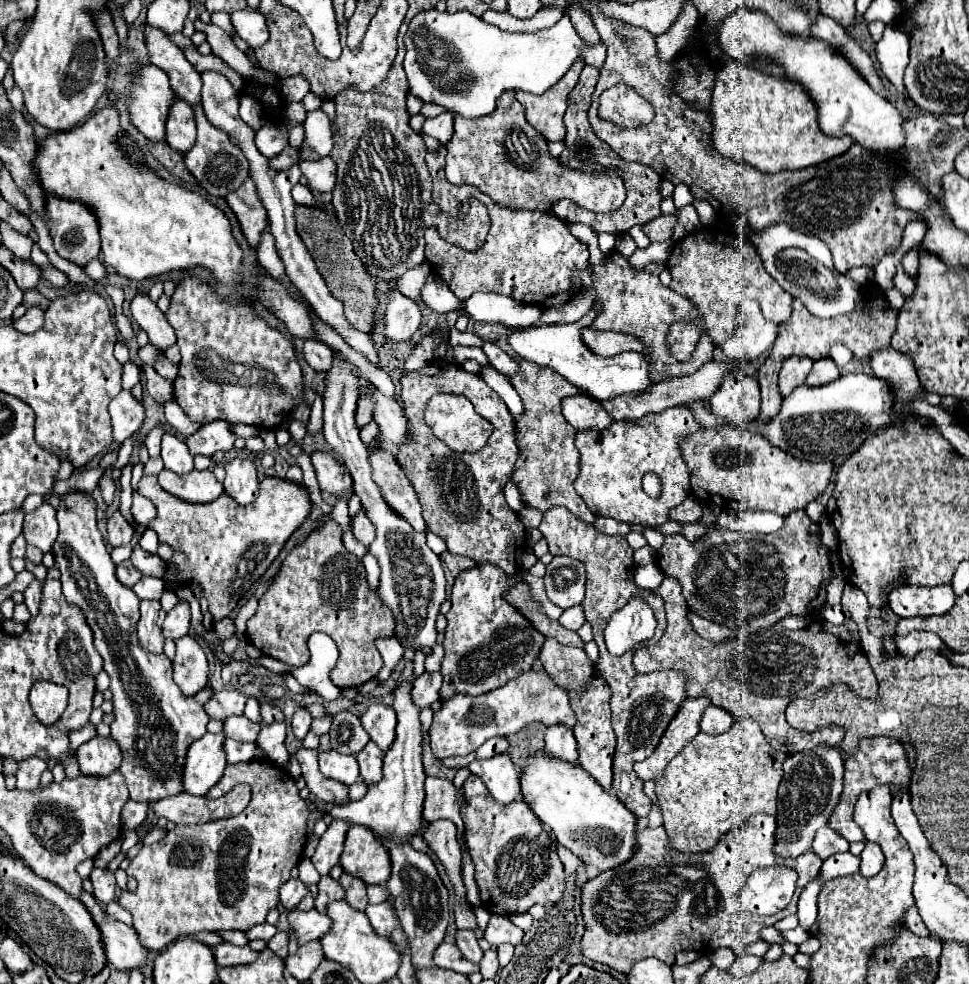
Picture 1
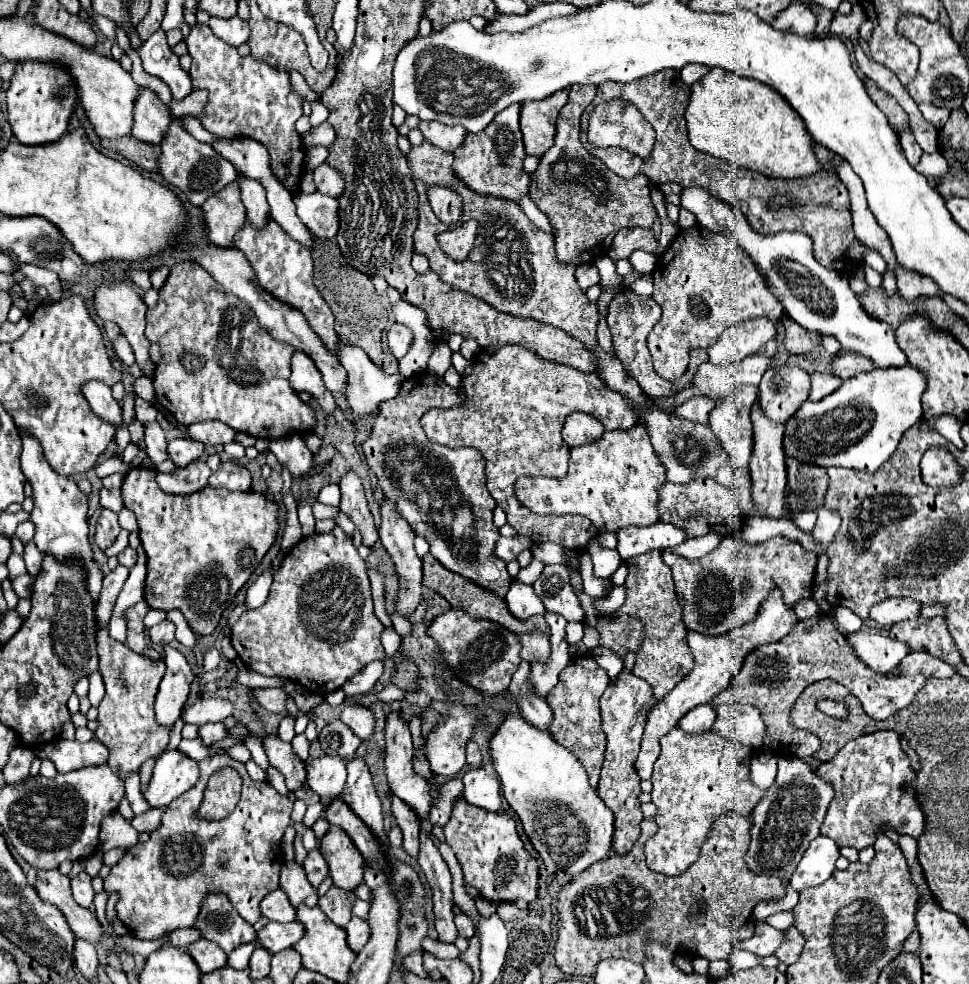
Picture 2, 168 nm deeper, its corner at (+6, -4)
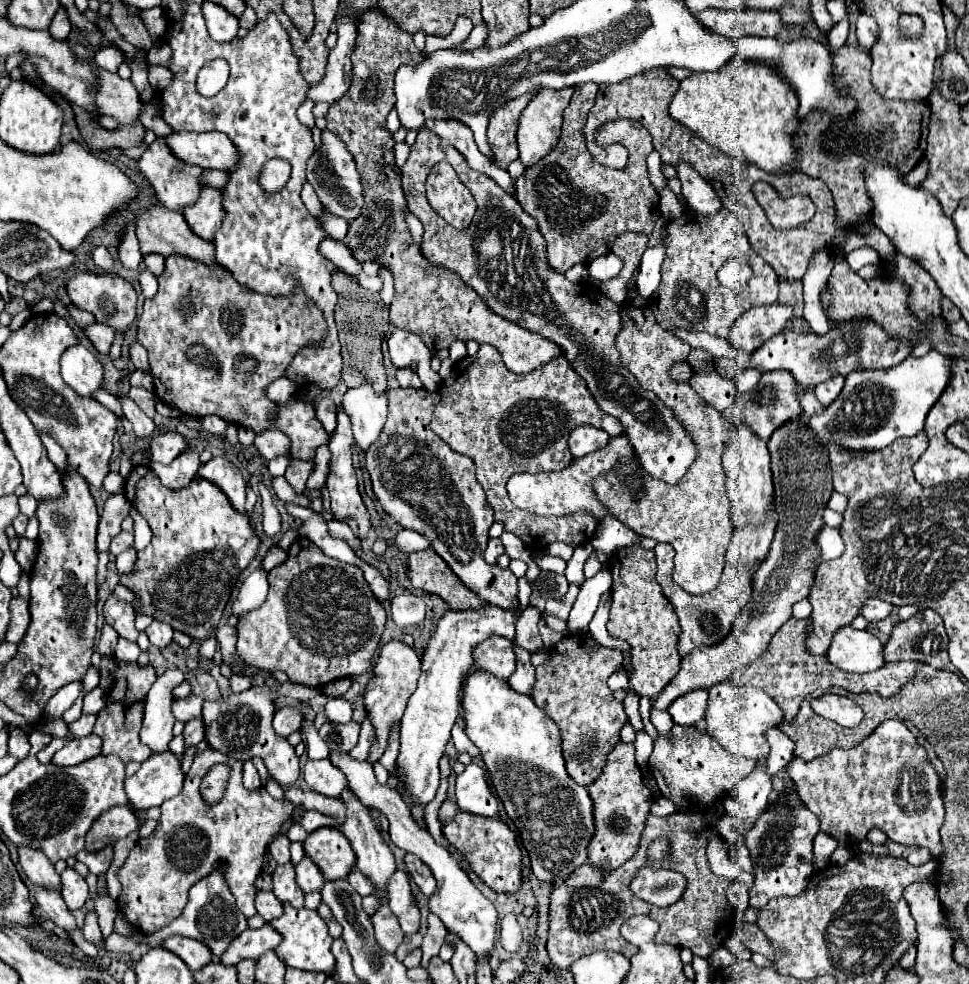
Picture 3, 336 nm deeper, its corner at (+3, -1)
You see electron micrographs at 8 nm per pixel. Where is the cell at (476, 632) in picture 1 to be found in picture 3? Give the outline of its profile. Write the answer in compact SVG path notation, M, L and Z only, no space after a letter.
M489 636L473 648L473 660L479 670L485 670L495 678L507 680L515 672L513 640L503 636Z

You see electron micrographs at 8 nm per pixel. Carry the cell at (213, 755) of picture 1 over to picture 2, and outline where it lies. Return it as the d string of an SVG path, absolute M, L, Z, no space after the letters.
M180 751L162 753L152 769L144 799L150 807L164 807L198 781L198 765Z

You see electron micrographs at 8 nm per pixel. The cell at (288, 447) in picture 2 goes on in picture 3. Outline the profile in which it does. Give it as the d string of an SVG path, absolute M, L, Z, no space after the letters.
M267 430L267 434L257 434L255 446L265 460L287 456L291 458L291 440L281 430Z

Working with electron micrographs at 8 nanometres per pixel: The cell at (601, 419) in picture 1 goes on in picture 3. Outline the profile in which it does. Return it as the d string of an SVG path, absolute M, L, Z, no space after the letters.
M581 424L577 426L571 436L569 436L569 448L573 458L581 458L589 452L595 452L599 448L603 448L609 440L609 434L601 428L595 428L591 424Z

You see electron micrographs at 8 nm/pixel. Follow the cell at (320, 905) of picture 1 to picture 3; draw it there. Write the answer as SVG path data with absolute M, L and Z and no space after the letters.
M287 862L287 864L281 864L275 868L275 872L273 872L273 894L281 902L289 902L295 908L303 908L305 894L297 886L293 862Z

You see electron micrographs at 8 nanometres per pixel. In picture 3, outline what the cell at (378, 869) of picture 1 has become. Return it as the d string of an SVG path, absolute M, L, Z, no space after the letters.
M319 828L303 842L305 854L321 868L325 880L347 878L355 868L355 852L339 828Z

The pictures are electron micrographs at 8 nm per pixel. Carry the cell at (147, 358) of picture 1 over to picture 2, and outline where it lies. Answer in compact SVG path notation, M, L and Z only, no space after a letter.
M118 335L118 337L112 341L112 347L114 347L116 357L118 357L122 363L126 363L126 365L132 365L132 363L134 363L134 353L132 353L128 341L124 341L124 335Z

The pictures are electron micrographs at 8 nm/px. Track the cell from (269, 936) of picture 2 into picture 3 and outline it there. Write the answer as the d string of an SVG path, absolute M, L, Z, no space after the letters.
M265 922L259 930L245 930L239 938L235 938L235 942L231 942L227 954L223 954L221 962L225 966L235 966L243 958L257 960L263 952L275 950L281 940L283 940L283 936L279 936L279 932L271 924Z

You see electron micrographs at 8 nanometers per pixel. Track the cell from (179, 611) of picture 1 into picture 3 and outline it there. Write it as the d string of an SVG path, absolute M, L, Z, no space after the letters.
M155 620L145 632L149 636L149 642L157 648L165 648L173 640L173 628L165 622L159 622L159 620Z

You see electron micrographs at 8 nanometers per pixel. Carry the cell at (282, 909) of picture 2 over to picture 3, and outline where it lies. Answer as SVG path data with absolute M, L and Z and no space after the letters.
M269 890L269 892L257 892L257 900L255 900L257 912L267 920L275 920L283 914L283 902Z

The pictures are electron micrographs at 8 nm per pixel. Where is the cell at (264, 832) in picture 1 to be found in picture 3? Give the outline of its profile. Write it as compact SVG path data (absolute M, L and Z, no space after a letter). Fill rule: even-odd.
M217 750L197 754L191 770L187 772L187 786L183 786L179 796L161 804L161 818L153 834L137 840L125 864L117 870L117 878L121 882L121 894L117 898L119 908L139 932L153 934L175 920L187 904L189 888L211 874L219 862L225 862L227 866L227 882L231 892L235 892L239 910L247 918L257 914L255 880L263 870L269 842L279 832L283 822L291 818L295 806L289 800L273 798L263 786L259 790L247 790L243 786L243 764L245 762ZM213 762L225 762L233 772L225 796L221 802L211 806L203 802L199 784Z

